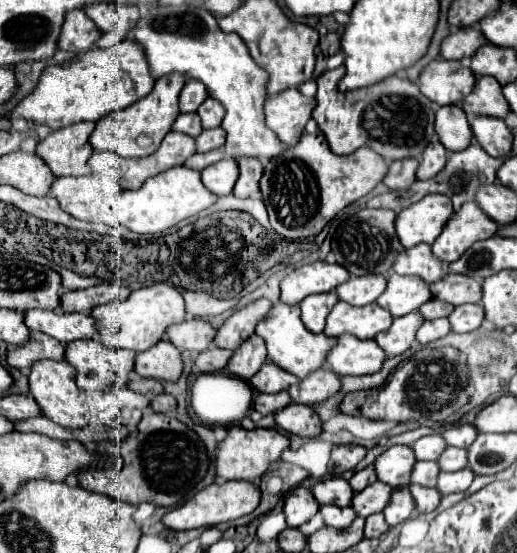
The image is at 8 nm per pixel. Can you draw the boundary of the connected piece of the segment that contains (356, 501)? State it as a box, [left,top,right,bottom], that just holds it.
[351,482,393,518]

